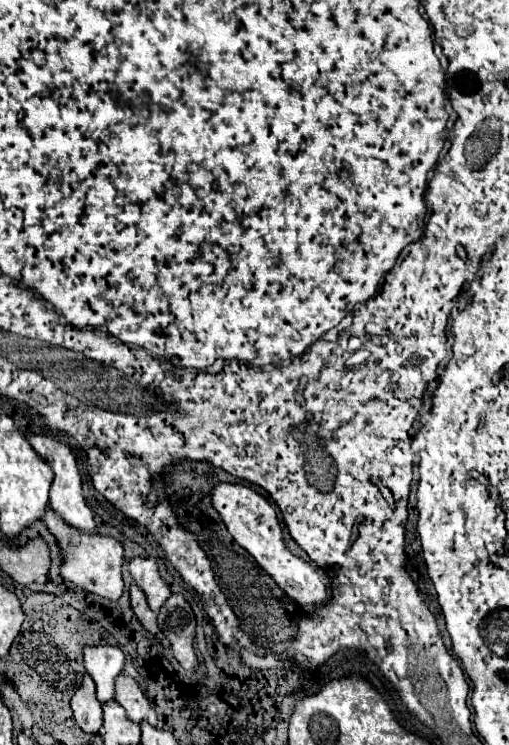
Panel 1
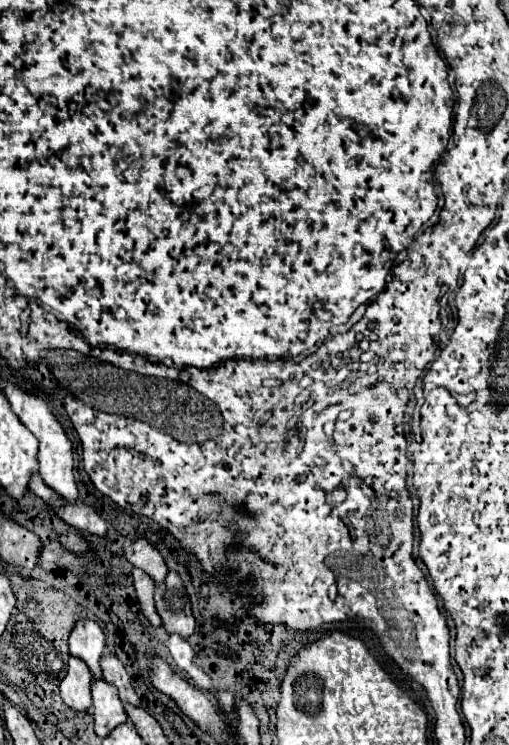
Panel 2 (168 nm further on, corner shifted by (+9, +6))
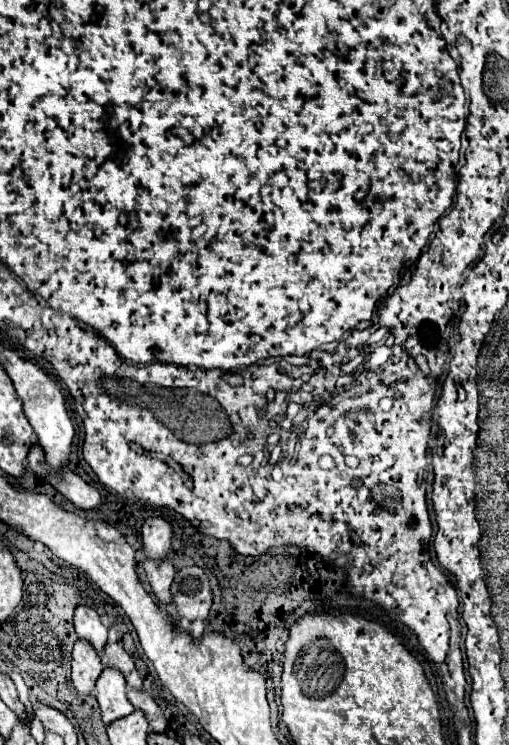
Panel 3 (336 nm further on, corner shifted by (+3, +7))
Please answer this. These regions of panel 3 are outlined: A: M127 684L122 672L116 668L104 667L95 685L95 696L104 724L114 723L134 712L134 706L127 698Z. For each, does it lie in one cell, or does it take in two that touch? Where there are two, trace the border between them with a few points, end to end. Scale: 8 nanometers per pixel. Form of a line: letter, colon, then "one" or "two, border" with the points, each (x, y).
A: one

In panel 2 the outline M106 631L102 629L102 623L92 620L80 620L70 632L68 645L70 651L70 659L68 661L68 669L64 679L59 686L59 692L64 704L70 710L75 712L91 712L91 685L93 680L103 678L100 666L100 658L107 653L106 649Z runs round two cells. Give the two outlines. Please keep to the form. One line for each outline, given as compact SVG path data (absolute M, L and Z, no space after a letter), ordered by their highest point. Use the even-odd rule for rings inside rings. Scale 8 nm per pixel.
M90 618L78 621L67 639L70 656L84 661L93 680L103 678L99 661L108 651L104 634L107 633L102 629L102 623Z
M71 656L68 669L59 686L64 704L75 712L91 712L92 673L84 661Z

